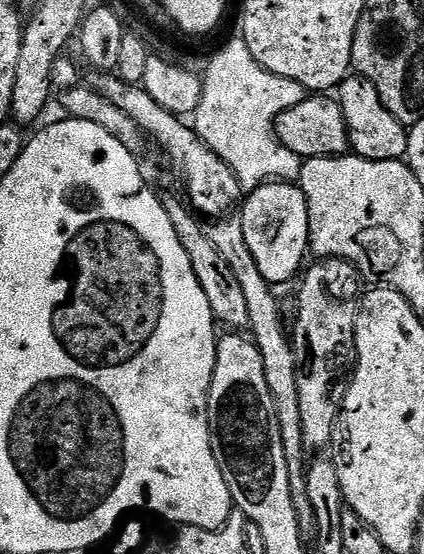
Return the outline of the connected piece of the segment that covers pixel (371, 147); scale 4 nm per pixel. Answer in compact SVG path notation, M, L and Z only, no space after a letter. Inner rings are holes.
M351 74L338 85L336 99L340 110L344 110L344 122L348 126L350 139L349 151L355 156L376 162L402 160L408 150L408 128L402 124L380 102L380 94L376 94L376 86L362 76Z

